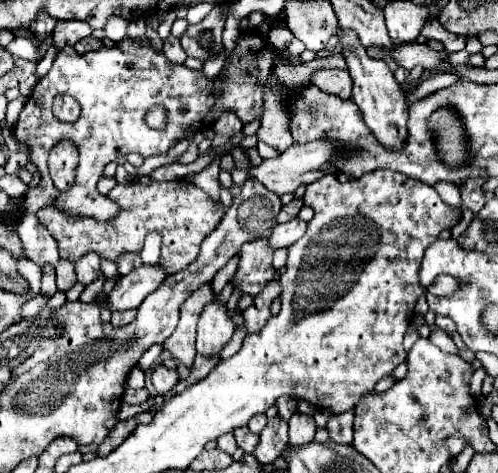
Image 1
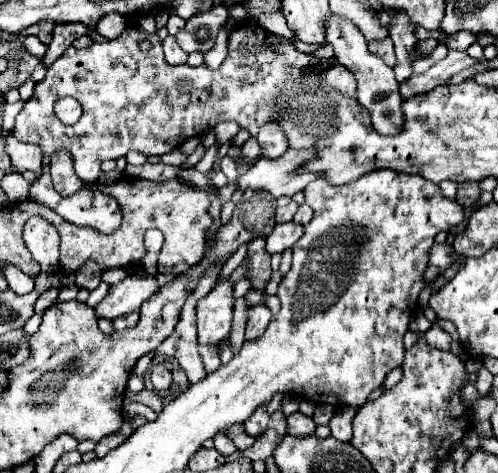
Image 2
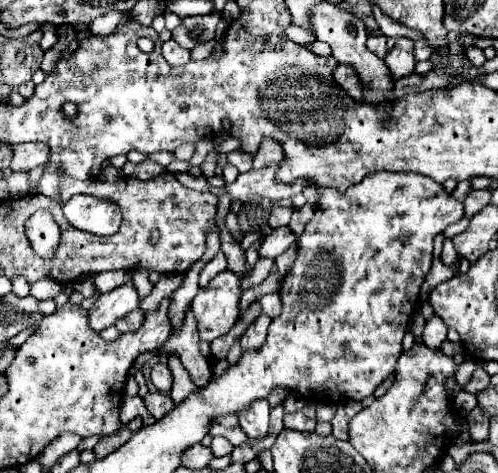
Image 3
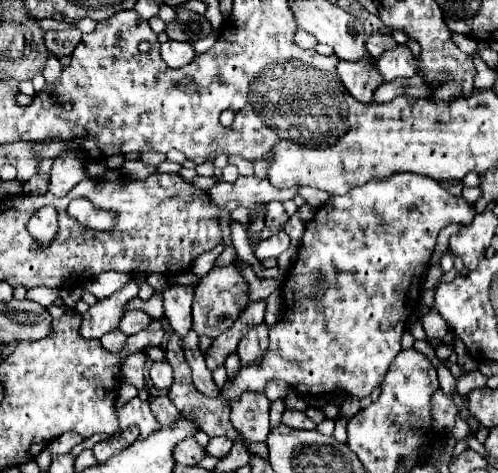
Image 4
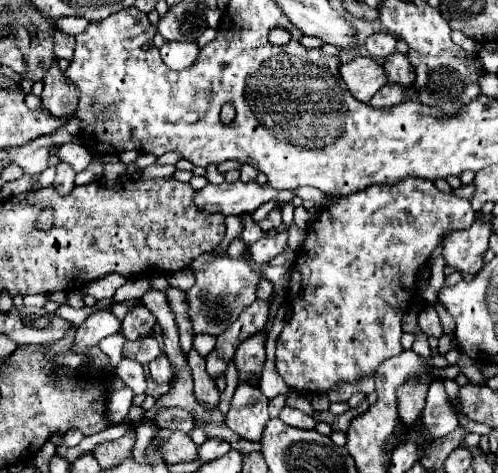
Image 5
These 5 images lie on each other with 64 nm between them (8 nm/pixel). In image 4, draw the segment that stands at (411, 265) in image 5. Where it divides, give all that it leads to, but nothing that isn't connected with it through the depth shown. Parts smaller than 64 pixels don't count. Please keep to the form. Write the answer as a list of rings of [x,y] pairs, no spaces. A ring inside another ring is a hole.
[[[420,174],[370,180],[344,196],[330,196],[306,224],[296,262],[282,284],[286,312],[270,328],[270,348],[262,364],[240,368],[236,380],[224,386],[222,396],[234,402],[244,390],[264,392],[266,382],[272,378],[288,382],[300,394],[346,390],[356,398],[370,396],[382,382],[390,362],[402,350],[400,340],[406,330],[406,320],[422,288],[438,232],[448,224],[468,226],[472,216],[476,216],[476,212],[462,196],[448,194],[436,180]]]

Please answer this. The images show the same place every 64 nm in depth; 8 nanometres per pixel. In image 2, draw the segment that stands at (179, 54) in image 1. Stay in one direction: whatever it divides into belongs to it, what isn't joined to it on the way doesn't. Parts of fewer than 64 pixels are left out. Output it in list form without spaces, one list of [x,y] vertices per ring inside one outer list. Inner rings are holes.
[[[168,36],[168,38],[162,42],[162,46],[164,46],[164,54],[166,54],[166,62],[168,62],[168,64],[178,66],[178,64],[184,64],[184,62],[188,60],[188,54],[176,44],[174,36]]]

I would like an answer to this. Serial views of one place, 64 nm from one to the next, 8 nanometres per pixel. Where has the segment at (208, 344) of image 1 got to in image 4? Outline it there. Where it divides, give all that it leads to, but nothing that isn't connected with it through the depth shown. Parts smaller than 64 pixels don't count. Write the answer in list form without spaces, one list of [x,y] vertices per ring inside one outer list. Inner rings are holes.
[[[216,266],[206,276],[202,276],[194,290],[194,302],[192,302],[192,318],[194,318],[194,332],[198,336],[220,336],[224,330],[228,330],[240,312],[248,306],[248,282],[244,280],[238,266]]]

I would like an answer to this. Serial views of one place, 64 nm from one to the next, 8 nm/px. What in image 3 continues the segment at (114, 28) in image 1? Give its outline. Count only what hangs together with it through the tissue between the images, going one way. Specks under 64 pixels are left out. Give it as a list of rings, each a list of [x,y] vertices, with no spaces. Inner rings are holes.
[[[108,12],[106,16],[100,16],[100,18],[92,20],[92,24],[88,24],[86,30],[90,34],[110,34],[112,28],[116,28],[116,24],[122,18],[128,18],[128,14],[124,14],[124,12]]]

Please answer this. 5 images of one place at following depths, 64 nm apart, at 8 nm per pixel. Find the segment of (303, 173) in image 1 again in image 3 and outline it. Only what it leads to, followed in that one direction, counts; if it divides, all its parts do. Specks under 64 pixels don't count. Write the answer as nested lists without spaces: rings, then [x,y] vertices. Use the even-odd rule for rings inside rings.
[[[278,162],[270,164],[262,170],[250,170],[244,174],[238,174],[236,182],[224,184],[224,190],[228,192],[232,202],[246,204],[256,198],[266,198],[270,202],[278,202],[282,198],[292,198],[294,194],[300,194],[304,188],[304,180],[296,180],[294,184],[282,184],[276,182],[274,174],[278,170]]]

